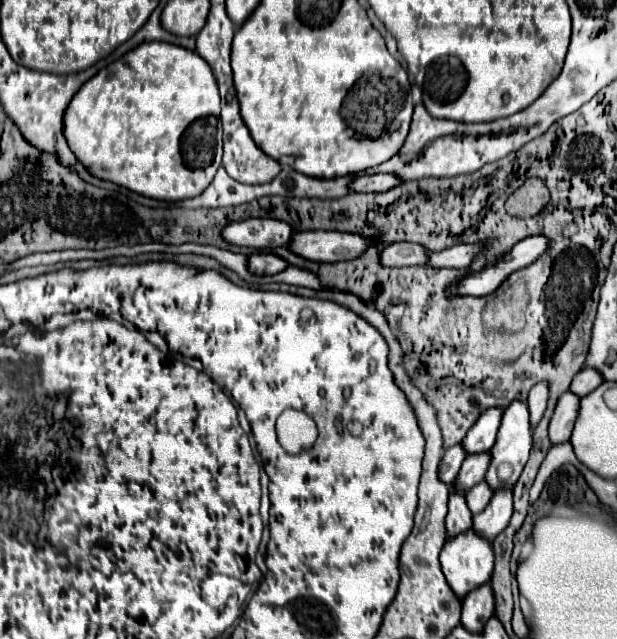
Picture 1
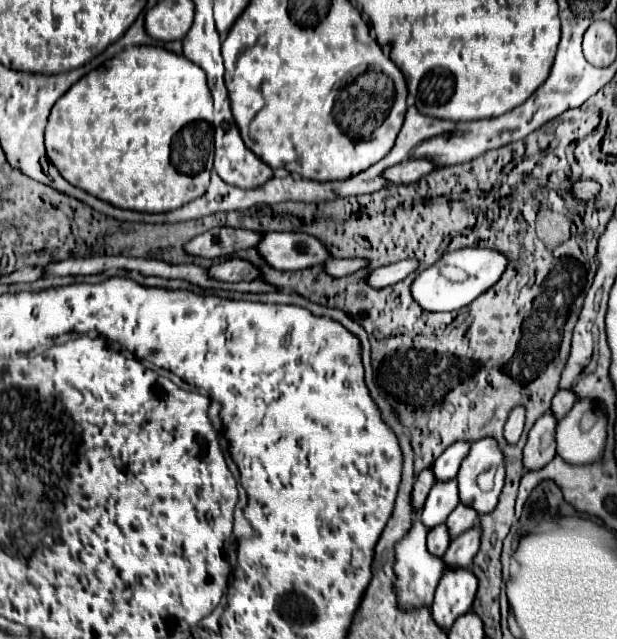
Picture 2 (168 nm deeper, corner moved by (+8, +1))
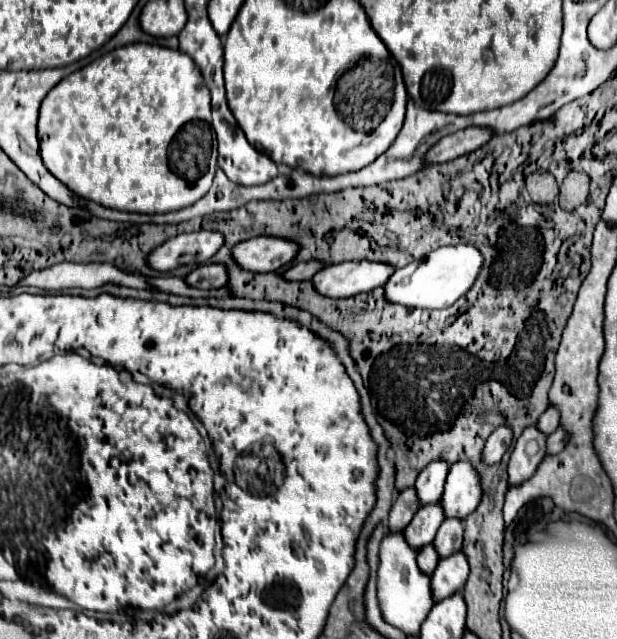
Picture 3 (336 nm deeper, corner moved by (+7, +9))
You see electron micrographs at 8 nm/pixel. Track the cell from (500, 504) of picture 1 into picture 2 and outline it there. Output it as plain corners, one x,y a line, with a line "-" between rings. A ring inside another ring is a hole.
473,527
449,543
443,555
443,563
447,569
471,567
471,561
477,551
479,551
479,529

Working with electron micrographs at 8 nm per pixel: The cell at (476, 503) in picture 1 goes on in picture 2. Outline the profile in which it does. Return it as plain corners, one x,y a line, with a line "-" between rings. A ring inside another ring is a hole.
457,505
455,511
449,515
447,519
447,531
449,531
449,539
455,539
459,537
461,533
465,533
467,529
471,529
477,521
477,513
471,509
471,507
465,507
465,505

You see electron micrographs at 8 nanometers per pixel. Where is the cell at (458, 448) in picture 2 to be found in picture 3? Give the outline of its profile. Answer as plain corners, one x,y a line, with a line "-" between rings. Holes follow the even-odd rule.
436,459
434,463
428,463
422,469
422,473
416,479
416,491
418,491
420,505
436,503
438,499
442,499
442,487
446,483
448,469
450,465
444,459

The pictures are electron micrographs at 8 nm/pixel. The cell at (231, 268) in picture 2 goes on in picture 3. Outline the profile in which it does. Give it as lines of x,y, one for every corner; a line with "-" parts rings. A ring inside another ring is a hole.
208,263
196,267
186,281
198,289
218,289
228,283
228,271
224,263

